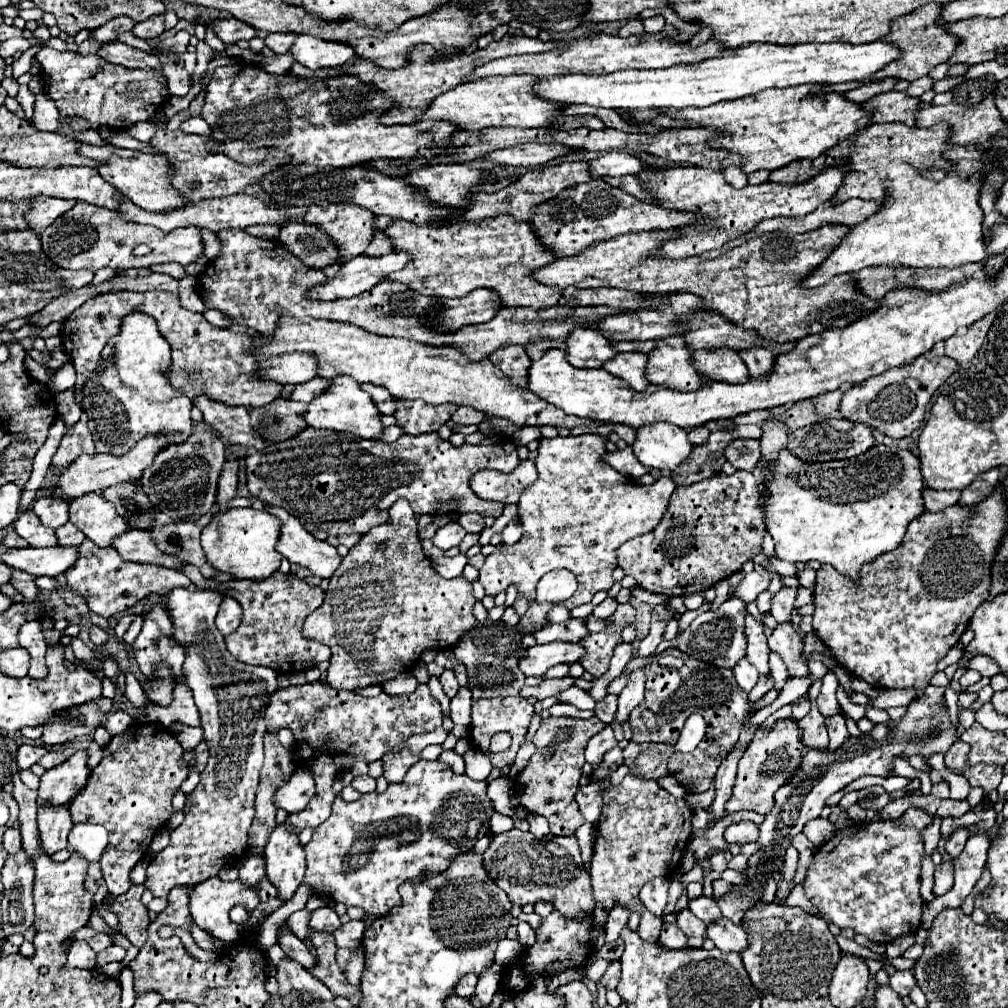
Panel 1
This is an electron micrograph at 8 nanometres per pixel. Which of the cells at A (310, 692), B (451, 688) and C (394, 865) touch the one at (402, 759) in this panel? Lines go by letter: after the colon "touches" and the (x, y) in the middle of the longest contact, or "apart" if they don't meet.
A: touches (408, 739)
B: apart
C: touches (405, 774)

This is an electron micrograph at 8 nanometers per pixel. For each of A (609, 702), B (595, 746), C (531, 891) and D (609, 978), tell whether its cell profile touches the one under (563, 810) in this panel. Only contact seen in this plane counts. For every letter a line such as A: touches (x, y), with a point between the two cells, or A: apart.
A: touches (599, 719)
B: touches (589, 740)
C: touches (562, 835)
D: apart

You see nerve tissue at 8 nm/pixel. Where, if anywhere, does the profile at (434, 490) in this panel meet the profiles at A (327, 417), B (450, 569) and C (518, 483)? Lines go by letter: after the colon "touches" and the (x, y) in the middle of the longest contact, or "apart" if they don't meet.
A: touches (325, 429)
B: apart
C: touches (494, 470)

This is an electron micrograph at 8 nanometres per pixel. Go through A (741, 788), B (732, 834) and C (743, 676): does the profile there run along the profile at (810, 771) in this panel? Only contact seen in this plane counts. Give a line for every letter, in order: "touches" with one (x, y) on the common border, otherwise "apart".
A: touches (785, 782)
B: touches (758, 834)
C: apart

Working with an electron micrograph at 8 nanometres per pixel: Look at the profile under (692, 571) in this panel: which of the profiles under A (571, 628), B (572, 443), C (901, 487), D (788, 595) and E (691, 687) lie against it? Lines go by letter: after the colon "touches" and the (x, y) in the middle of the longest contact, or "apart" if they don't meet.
A: apart
B: touches (648, 531)
C: touches (762, 510)
D: apart
E: apart

